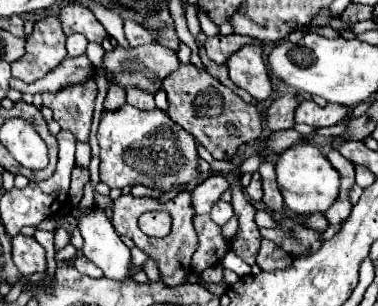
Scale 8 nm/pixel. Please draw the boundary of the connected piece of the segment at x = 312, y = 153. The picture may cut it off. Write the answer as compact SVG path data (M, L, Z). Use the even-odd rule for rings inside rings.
M294 143L278 155L276 181L286 207L298 215L312 215L316 211L326 213L326 209L334 203L340 187L340 175L336 169L332 169L320 149L310 143Z

